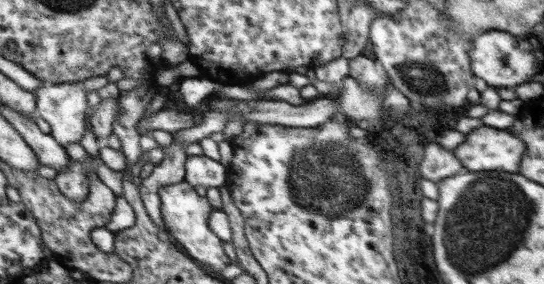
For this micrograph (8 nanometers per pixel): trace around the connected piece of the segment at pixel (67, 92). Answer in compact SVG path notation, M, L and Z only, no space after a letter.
M46 82L39 88L38 111L52 127L52 134L66 147L69 143L80 143L85 137L87 124L90 123L87 117L89 109L89 91L84 82L69 82L68 84L54 84Z

